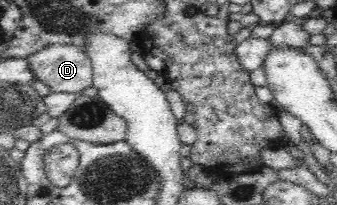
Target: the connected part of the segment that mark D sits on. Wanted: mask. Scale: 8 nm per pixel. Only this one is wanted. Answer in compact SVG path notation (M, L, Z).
M52 43L24 57L29 71L50 88L51 93L68 93L80 96L87 87L93 86L91 60L81 46L72 43Z

